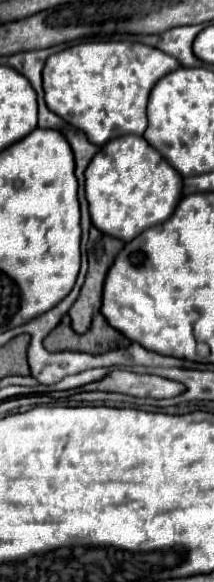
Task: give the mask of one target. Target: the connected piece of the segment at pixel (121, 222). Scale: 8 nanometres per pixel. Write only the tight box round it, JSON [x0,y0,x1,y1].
[85,135,183,241]

